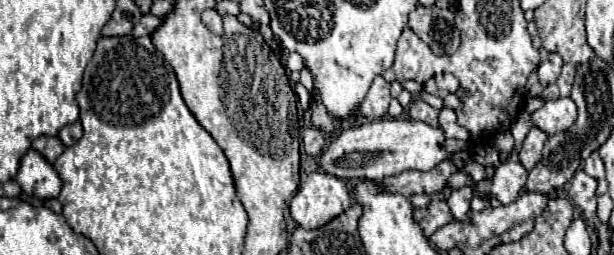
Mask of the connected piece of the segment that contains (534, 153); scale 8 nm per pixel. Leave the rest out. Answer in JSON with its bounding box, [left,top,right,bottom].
[519,126,547,166]

